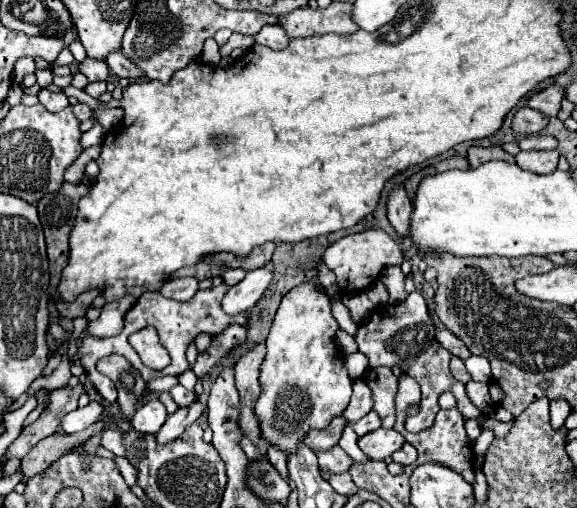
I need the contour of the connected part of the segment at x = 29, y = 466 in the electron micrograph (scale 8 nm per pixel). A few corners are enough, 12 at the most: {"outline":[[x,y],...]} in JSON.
{"outline":[[104,420],[74,436],[40,440],[20,462],[22,482],[106,428]]}

